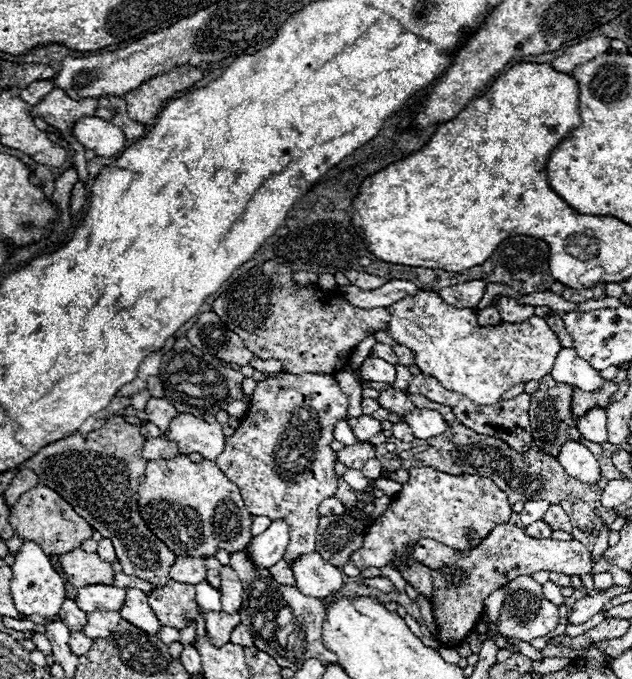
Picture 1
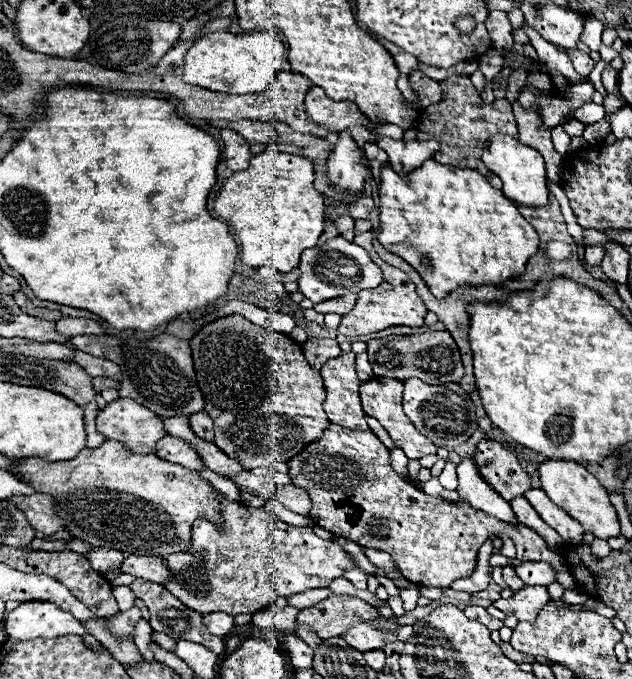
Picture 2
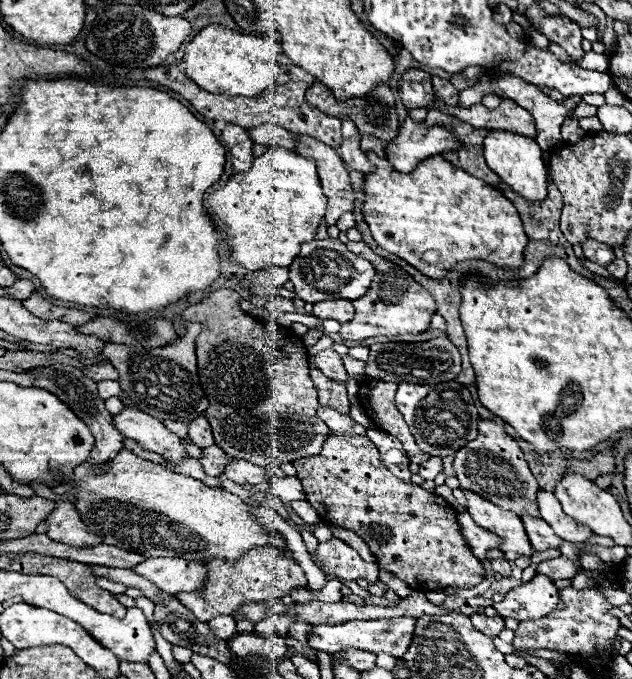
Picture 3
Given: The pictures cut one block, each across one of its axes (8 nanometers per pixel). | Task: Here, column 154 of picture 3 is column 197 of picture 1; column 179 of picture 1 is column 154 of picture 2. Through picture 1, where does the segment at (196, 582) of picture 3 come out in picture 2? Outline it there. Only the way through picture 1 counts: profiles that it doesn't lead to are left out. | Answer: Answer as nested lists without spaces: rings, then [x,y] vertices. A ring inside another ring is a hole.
[[[128,556],[122,560],[122,572],[132,574],[136,578],[144,580],[156,580],[158,584],[164,584],[168,580],[168,568],[166,564],[160,564],[160,558],[156,556]]]

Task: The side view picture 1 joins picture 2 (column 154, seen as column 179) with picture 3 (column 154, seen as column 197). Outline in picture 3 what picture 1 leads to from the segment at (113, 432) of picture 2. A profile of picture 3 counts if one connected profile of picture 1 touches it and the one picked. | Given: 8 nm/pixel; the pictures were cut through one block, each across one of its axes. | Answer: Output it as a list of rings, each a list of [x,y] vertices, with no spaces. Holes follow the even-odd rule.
[[[124,406],[122,412],[112,416],[112,426],[124,436],[140,444],[144,450],[158,452],[160,456],[166,456],[168,460],[176,462],[186,456],[186,450],[176,434],[172,434],[162,420],[132,408]]]

